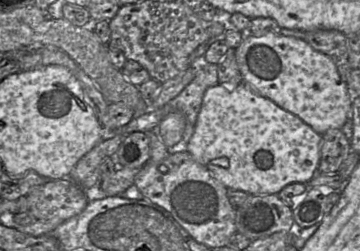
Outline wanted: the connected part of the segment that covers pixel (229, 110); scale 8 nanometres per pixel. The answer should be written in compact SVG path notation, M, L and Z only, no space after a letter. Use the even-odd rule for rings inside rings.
M220 83L206 90L192 137L186 151L228 189L251 195L278 194L290 183L307 183L316 174L320 161L322 135L296 115L268 98L258 95L246 84L226 87Z

